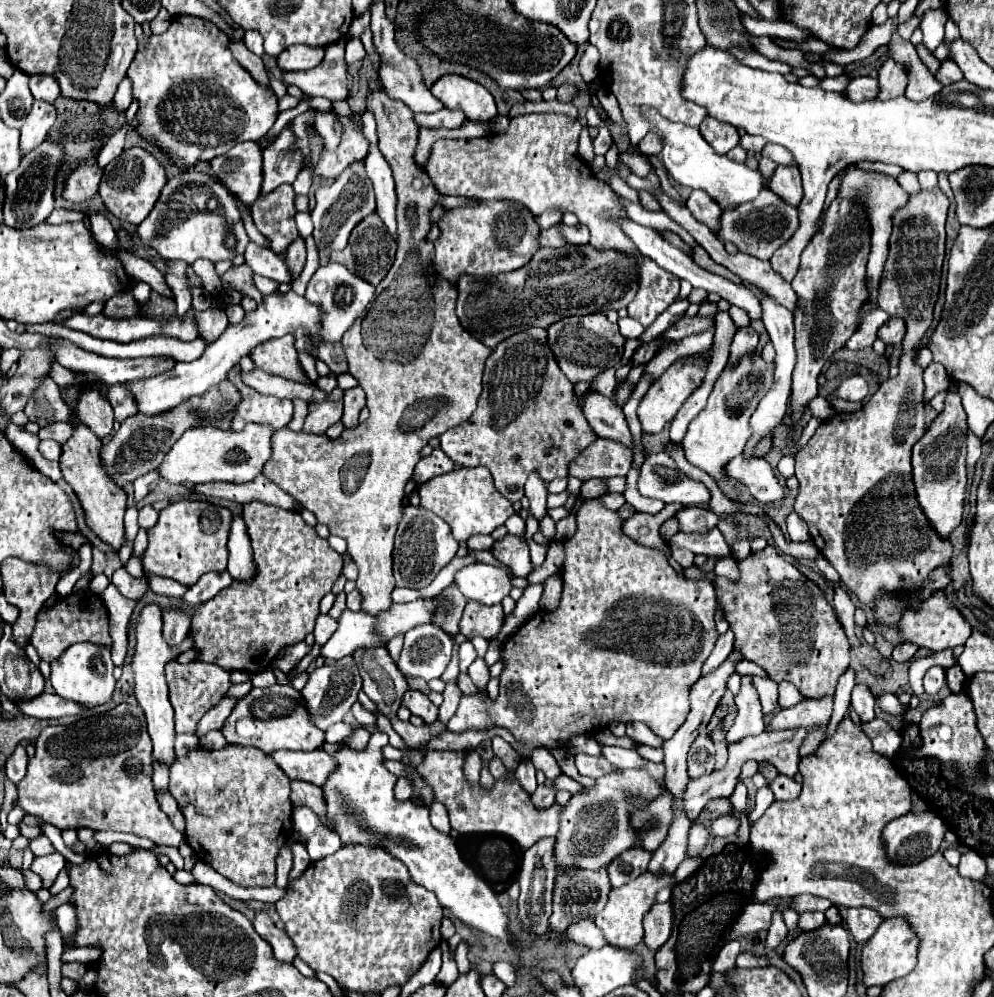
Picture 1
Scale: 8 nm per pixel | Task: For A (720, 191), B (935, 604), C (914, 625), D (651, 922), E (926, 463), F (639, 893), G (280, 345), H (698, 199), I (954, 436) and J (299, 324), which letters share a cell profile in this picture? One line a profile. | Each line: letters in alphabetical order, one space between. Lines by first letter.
A
B C
D
E I
F
G
H
J

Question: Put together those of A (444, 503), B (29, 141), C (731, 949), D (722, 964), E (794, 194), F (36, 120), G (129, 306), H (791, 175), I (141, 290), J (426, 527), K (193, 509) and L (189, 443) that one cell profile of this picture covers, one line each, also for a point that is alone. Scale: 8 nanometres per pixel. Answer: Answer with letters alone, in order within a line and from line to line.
A
B F
C D
E H
G
I
J
K
L

